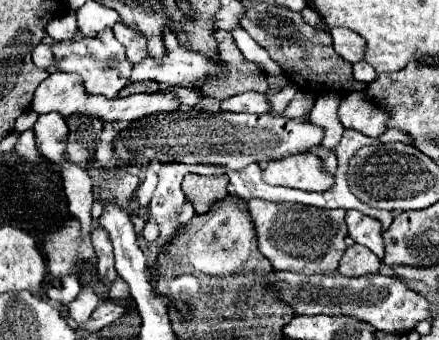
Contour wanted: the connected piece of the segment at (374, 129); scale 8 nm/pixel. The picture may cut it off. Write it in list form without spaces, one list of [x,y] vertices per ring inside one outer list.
[[[363,92],[347,94],[339,104],[339,120],[345,128],[357,130],[365,136],[377,138],[387,130],[387,112],[375,108],[363,98]]]

